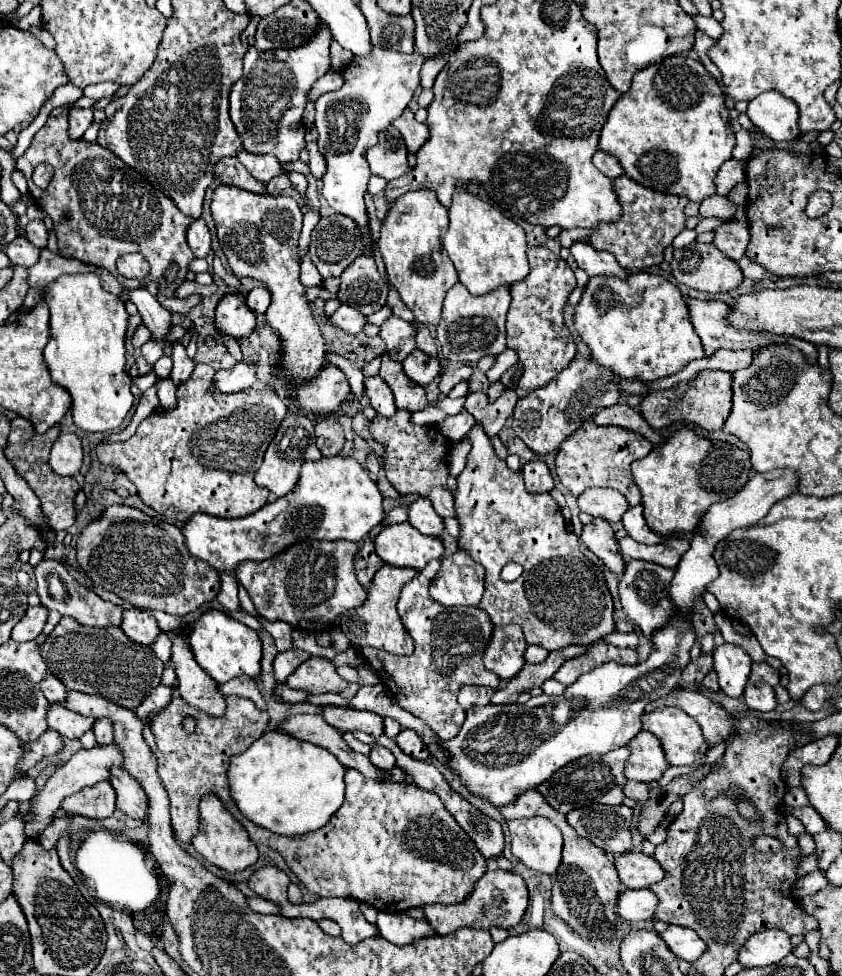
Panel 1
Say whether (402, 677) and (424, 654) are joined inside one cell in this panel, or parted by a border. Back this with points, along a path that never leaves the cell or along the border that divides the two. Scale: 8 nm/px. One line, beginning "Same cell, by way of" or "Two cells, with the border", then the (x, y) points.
Same cell, by way of (412, 667)

